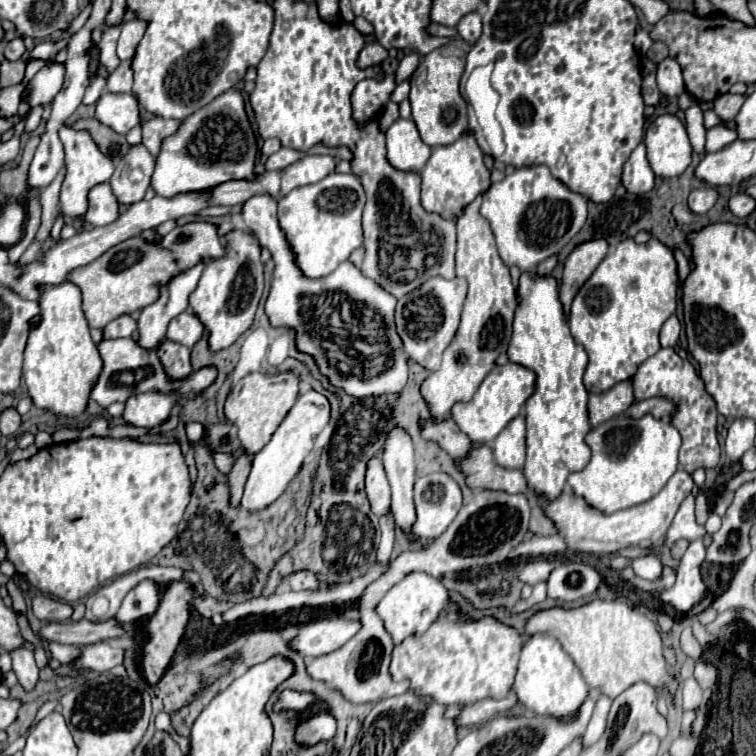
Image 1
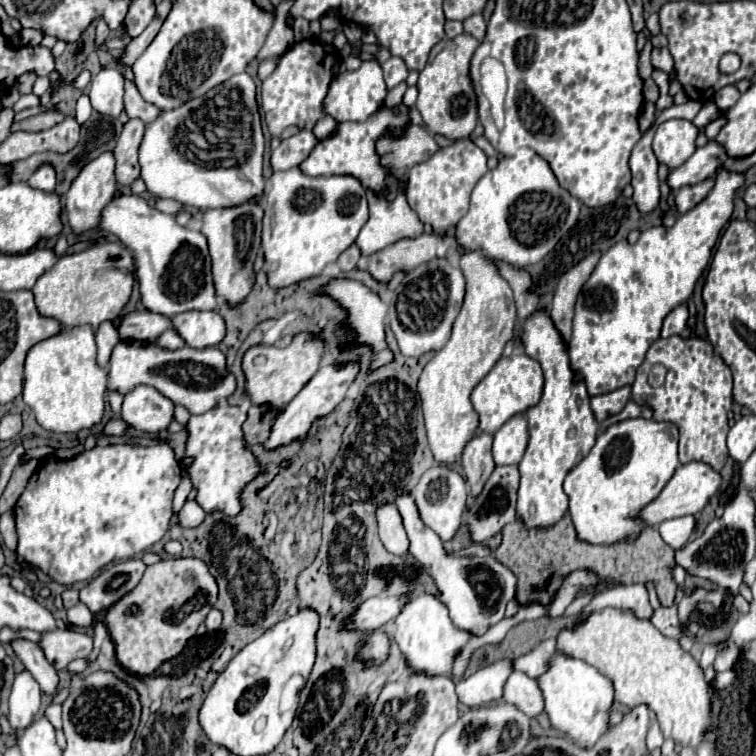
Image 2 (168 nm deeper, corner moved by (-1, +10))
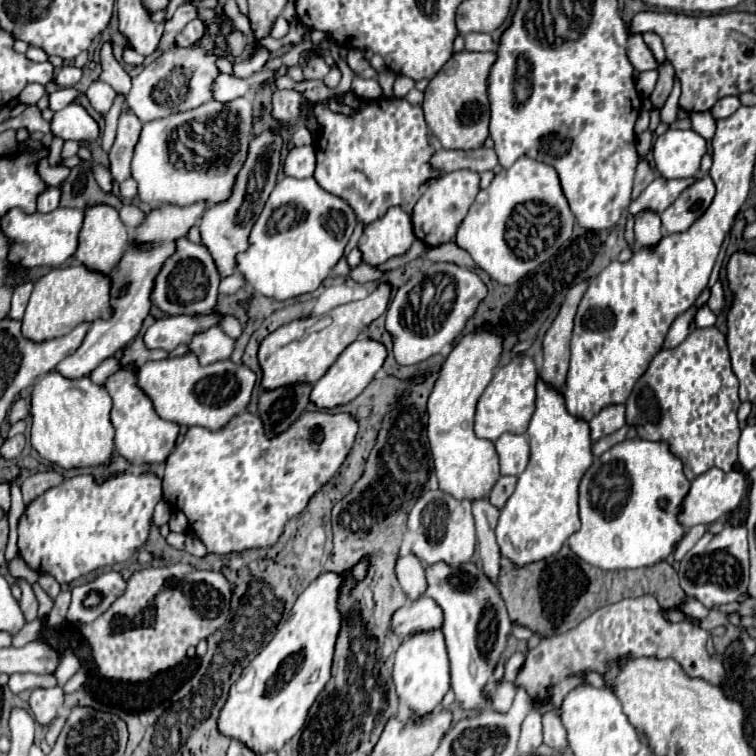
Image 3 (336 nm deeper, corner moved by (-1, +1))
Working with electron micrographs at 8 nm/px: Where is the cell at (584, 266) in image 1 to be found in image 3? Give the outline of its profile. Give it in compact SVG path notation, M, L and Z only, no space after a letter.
M583 279L583 283L577 283L575 287L571 287L571 291L567 291L565 301L543 339L545 363L541 375L543 381L555 389L561 389L565 383L565 375L569 369L569 341L573 333L573 319L587 285L589 279Z

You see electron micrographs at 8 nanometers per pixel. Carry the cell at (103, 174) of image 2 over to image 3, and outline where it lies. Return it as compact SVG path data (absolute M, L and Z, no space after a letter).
M105 203L87 205L83 213L85 213L85 219L83 219L83 227L81 227L81 233L79 233L79 245L77 245L75 257L83 265L87 265L89 269L109 273L117 265L117 261L121 259L123 247L129 241L129 231L123 225L117 209L113 209L111 205L105 205Z

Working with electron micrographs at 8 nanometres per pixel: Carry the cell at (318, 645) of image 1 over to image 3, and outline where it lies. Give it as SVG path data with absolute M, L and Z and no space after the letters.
M421 595L415 603L399 607L391 617L391 629L401 639L419 631L441 627L441 623L443 623L443 613L435 605L435 601L427 595Z

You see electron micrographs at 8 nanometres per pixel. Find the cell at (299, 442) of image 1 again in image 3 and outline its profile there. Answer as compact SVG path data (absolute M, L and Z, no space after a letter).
M357 339L353 341L329 367L329 371L313 385L311 391L311 403L315 403L319 409L335 409L339 405L351 403L373 379L373 375L381 369L383 361L387 357L387 351L381 343L373 339Z

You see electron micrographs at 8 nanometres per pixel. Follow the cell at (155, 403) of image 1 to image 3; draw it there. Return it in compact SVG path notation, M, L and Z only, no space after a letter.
M119 369L115 375L111 375L105 381L105 389L113 399L113 411L111 411L111 423L115 427L115 447L117 451L131 461L133 465L141 463L159 463L165 461L175 445L179 425L165 421L157 415L153 409L151 399L135 385L135 373L127 369Z

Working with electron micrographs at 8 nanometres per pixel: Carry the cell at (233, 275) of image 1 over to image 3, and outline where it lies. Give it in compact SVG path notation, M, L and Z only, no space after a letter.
M265 131L265 133L257 135L255 139L251 139L247 161L245 161L241 173L237 175L231 197L215 207L209 207L199 221L201 239L207 245L209 253L213 255L213 261L215 261L221 277L229 277L237 271L235 259L239 253L247 251L247 247L249 247L247 239L249 239L251 227L255 225L255 219L259 219L259 215L265 207L265 201L269 199L269 195L275 187L277 171L281 165L279 151L281 151L281 137L277 131Z

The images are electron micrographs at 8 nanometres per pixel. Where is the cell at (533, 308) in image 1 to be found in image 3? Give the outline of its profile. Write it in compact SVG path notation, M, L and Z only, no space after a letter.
M541 377L537 379L537 409L529 423L527 437L531 443L529 465L519 475L517 487L501 509L495 529L501 553L517 567L555 555L569 535L579 529L577 487L593 461L589 423L571 415L565 409L561 391L547 385Z

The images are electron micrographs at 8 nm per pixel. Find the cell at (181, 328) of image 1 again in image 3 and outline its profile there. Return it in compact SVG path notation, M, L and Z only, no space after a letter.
M209 327L207 331L201 331L199 335L193 335L189 343L189 351L193 351L199 357L201 365L209 365L221 359L229 359L233 351L233 339L219 327Z

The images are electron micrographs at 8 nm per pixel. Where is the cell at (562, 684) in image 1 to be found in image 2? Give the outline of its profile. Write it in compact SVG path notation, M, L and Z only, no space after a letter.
M555 654L549 670L537 680L545 698L545 712L559 732L567 734L577 746L593 748L599 736L611 728L611 706L613 706L613 682L599 674L593 666L583 660Z

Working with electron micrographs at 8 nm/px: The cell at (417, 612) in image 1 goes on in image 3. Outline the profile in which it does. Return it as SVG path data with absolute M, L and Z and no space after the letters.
M427 631L427 635L409 635L403 639L395 653L393 681L397 687L399 703L411 711L415 719L437 709L451 687L451 667L447 659L447 647L443 639L443 631Z

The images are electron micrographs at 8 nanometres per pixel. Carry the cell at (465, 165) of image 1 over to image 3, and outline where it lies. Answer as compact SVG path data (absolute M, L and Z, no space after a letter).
M451 171L451 173L441 173L437 177L427 179L421 187L421 197L413 205L413 229L417 239L421 239L425 245L437 247L447 241L453 241L455 231L459 229L459 223L463 223L471 203L475 201L475 195L479 193L479 173L477 171Z

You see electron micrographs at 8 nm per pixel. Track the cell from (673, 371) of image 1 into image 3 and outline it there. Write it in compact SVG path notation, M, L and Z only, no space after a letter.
M715 327L693 329L675 349L661 349L645 375L635 383L625 407L627 423L637 427L641 439L667 441L683 461L687 479L719 467L731 471L737 463L737 397L739 381L731 371L725 335Z

